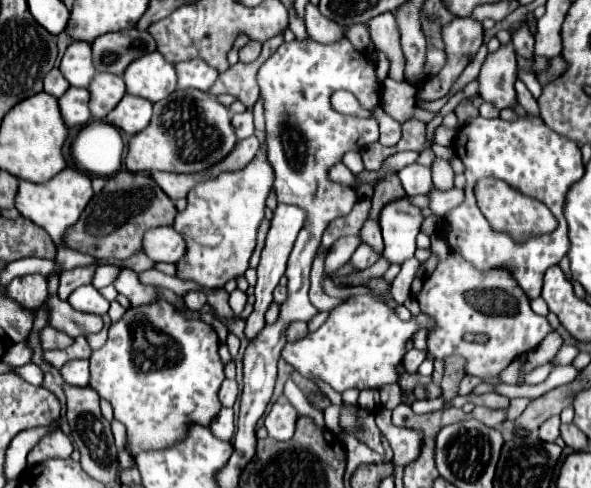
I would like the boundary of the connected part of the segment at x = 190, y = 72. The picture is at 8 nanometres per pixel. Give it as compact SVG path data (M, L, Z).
M200 59L178 63L176 73L180 89L200 89L200 91L208 91L219 75L214 68Z

